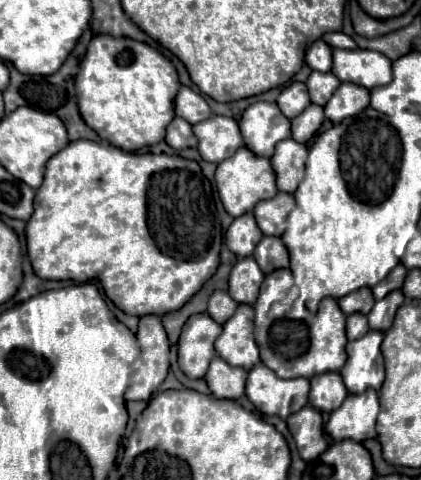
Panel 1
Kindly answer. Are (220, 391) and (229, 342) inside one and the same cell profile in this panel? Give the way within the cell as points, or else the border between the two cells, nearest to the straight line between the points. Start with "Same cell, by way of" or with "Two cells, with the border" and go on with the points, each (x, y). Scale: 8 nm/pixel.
Two cells, with the border (216, 356), (221, 357), (221, 359), (229, 363), (229, 365), (232, 365), (233, 367), (242, 367), (243, 369), (245, 369), (245, 371), (248, 372)

